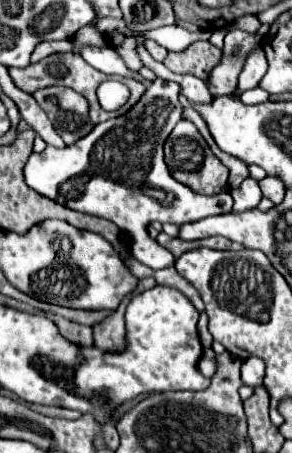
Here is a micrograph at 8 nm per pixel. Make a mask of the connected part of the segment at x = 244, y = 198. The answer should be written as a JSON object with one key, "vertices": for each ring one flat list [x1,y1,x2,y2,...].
{"vertices":[[247,177,237,189,231,189,231,195,235,199,235,207,233,211,249,211,249,209,255,209,261,201,261,189,259,189,259,183,253,179,253,177]]}

